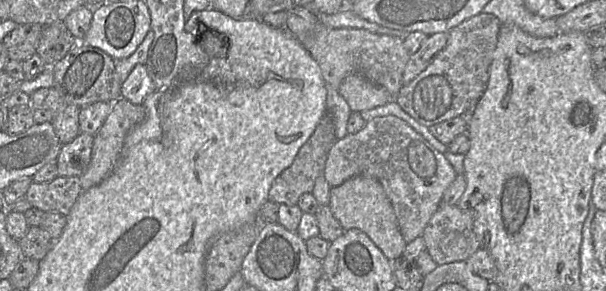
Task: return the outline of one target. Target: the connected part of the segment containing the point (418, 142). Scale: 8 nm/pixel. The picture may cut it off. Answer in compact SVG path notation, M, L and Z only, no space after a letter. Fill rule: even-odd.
M376 117L354 134L338 139L331 147L323 174L330 187L354 176L375 178L384 188L406 243L420 237L438 209L446 189L457 176L445 156L402 119Z

